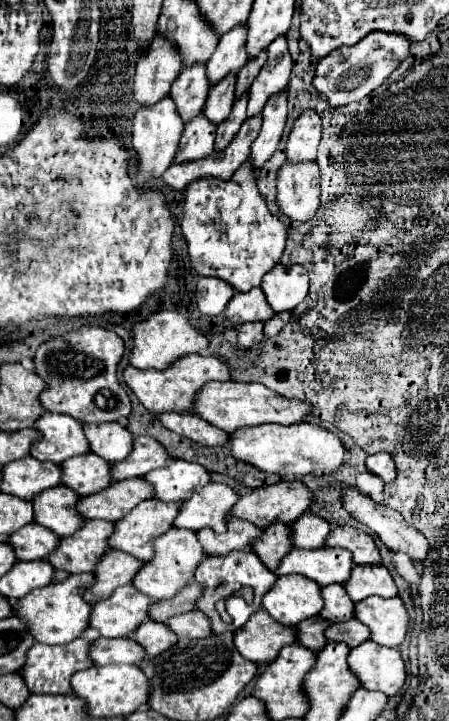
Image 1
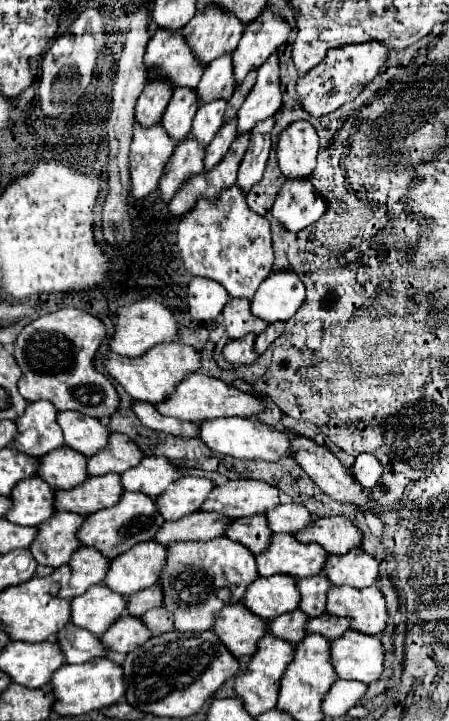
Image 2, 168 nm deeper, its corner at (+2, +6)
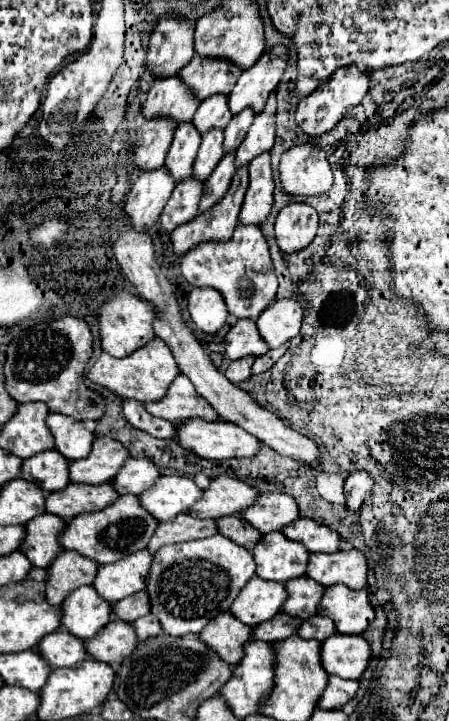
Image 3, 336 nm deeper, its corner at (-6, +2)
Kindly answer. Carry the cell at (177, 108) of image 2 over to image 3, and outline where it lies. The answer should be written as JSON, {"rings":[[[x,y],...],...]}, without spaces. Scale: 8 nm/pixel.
{"rings":[[[192,120],[180,122],[166,158],[166,166],[176,182],[192,174],[192,164],[194,164],[198,146],[200,146],[200,132],[196,130],[194,122]]]}

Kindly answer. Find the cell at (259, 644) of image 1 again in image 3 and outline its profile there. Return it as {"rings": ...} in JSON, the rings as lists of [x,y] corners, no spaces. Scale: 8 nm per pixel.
{"rings":[[[230,612],[218,614],[204,626],[200,632],[202,642],[206,642],[208,648],[216,650],[230,666],[236,666],[244,658],[244,644],[252,638],[252,626],[242,624],[236,616]]]}

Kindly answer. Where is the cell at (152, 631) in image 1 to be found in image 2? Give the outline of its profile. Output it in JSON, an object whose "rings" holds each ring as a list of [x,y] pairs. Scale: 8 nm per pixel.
{"rings":[[[124,614],[124,618],[118,618],[102,636],[100,640],[106,642],[110,652],[120,652],[120,654],[128,654],[132,652],[136,646],[142,646],[148,638],[152,636],[152,632],[142,624],[140,618]]]}

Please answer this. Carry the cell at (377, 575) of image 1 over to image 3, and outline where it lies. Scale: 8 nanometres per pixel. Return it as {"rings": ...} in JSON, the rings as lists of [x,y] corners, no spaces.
{"rings":[[[350,550],[350,552],[336,552],[336,554],[310,554],[310,564],[308,564],[308,578],[314,578],[322,586],[332,586],[332,584],[346,584],[350,590],[362,590],[368,584],[368,560],[364,552],[360,550]]]}

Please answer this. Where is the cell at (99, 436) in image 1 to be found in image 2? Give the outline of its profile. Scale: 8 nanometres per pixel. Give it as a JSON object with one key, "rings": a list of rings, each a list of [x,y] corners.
{"rings":[[[64,410],[64,412],[58,412],[56,422],[60,422],[64,444],[84,454],[86,458],[94,456],[98,450],[102,450],[108,444],[110,430],[104,424],[100,424],[98,418]]]}

